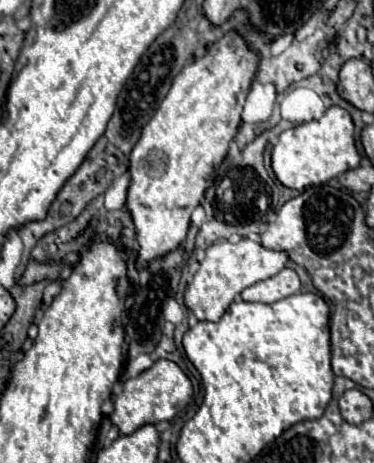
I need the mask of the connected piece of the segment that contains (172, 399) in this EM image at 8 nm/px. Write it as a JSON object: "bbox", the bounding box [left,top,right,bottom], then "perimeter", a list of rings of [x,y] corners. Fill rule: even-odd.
{"bbox":[110,360,192,436],"perimeter":[[[156,360],[152,368],[144,370],[140,376],[124,382],[124,390],[114,400],[114,412],[110,414],[110,422],[118,426],[120,434],[128,436],[146,424],[158,424],[164,420],[172,420],[180,410],[184,410],[192,396],[192,384],[188,376],[178,368],[178,364],[170,360]]]}

